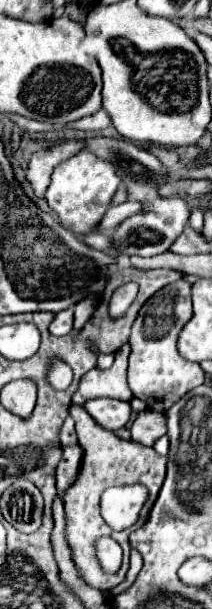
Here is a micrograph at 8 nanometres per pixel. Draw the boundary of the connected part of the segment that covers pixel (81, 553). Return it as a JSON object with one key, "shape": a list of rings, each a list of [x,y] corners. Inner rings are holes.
{"shape":[[[72,405],[70,407],[70,415],[76,419],[76,433],[78,433],[78,443],[84,451],[84,461],[82,461],[82,471],[78,475],[78,481],[74,487],[70,487],[64,493],[64,509],[66,509],[66,519],[68,519],[68,541],[70,547],[74,549],[74,561],[82,573],[82,577],[98,589],[112,589],[118,583],[124,581],[126,571],[130,567],[130,545],[128,545],[128,535],[136,529],[140,529],[150,515],[150,509],[158,497],[158,491],[162,487],[164,475],[166,475],[166,457],[158,455],[154,451],[154,447],[146,447],[142,443],[136,443],[132,439],[120,439],[114,435],[114,431],[108,429],[100,429],[100,425],[96,425],[96,421],[92,421],[90,413],[80,407],[80,405]],[[132,483],[142,483],[148,485],[150,489],[150,497],[142,509],[140,519],[136,521],[134,527],[130,527],[128,531],[122,533],[114,533],[106,521],[100,515],[100,495],[104,493],[104,489],[108,489],[110,485],[132,485]],[[100,537],[112,537],[116,539],[122,549],[124,549],[124,561],[122,567],[116,573],[106,573],[96,557],[94,551],[94,543]]]}

